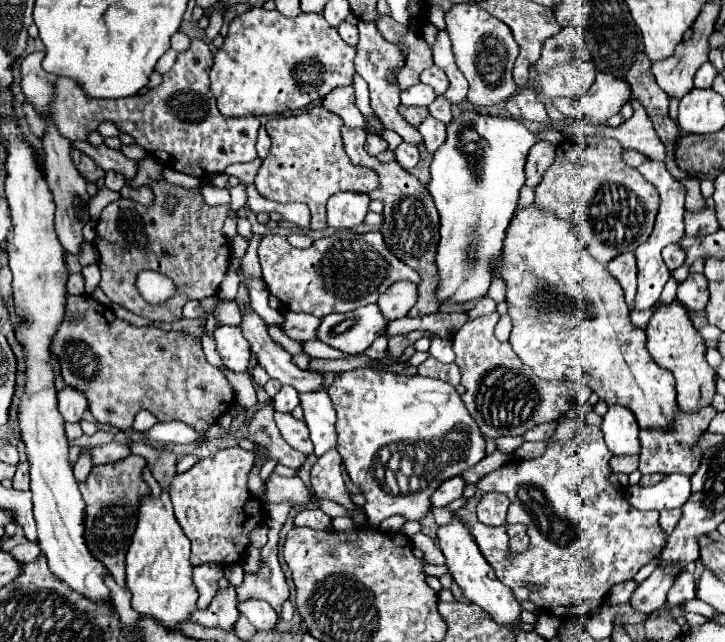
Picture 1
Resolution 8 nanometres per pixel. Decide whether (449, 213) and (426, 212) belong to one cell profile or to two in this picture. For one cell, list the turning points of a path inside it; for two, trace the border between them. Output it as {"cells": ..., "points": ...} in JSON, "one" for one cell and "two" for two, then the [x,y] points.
{"cells":"two","points":[[427,187],[440,216],[440,240],[435,258],[440,278],[437,293]]}

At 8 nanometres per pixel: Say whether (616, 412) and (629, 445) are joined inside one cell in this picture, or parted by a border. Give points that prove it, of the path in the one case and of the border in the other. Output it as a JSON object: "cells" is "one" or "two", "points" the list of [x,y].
{"cells":"one","points":[[622,443]]}

